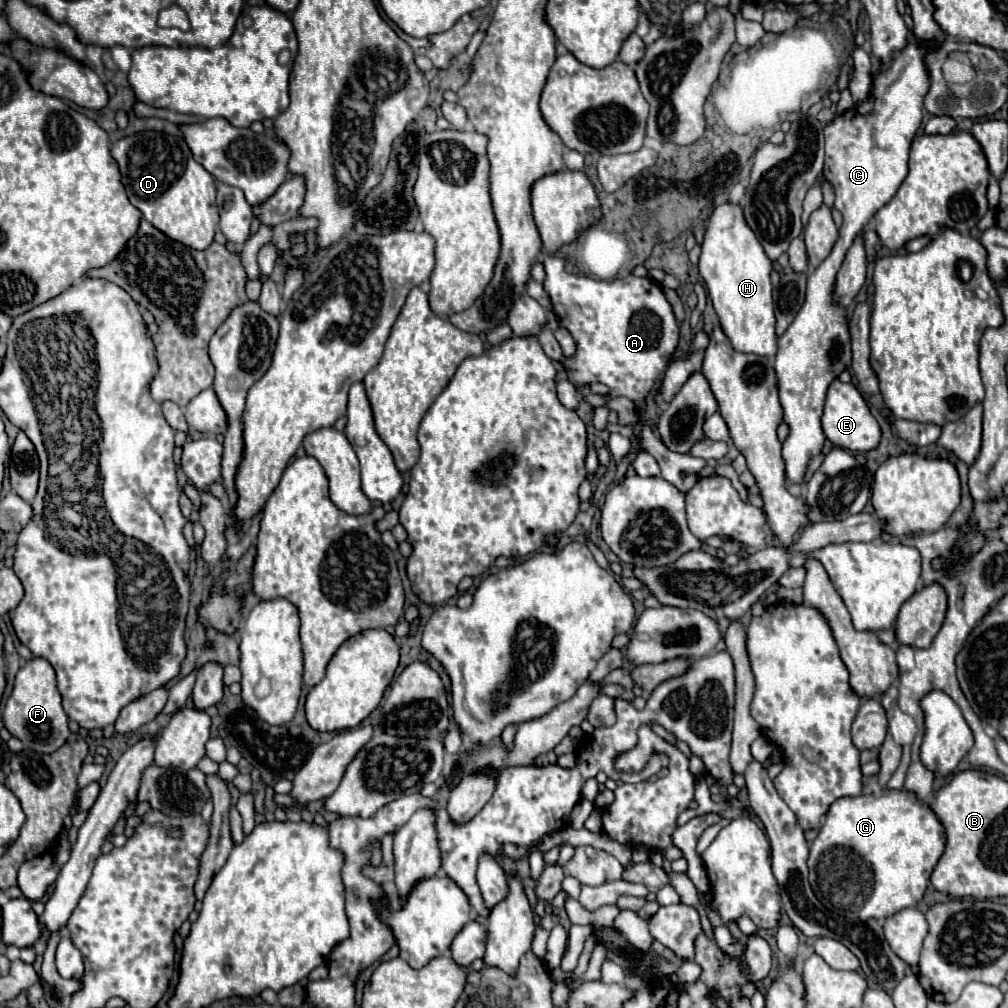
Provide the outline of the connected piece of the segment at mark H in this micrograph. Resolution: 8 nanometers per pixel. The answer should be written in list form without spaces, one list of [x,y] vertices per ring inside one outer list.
[[[729,200],[719,204],[713,210],[703,236],[699,276],[707,286],[721,328],[737,352],[759,356],[775,356],[777,352],[771,272],[773,262],[765,254],[761,242],[757,242],[753,230],[749,230],[741,206]]]

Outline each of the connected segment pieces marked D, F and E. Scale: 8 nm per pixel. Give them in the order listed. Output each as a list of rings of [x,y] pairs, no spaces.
[[[139,132],[113,144],[111,154],[119,164],[121,184],[127,190],[129,202],[141,210],[147,222],[165,236],[193,250],[205,250],[213,242],[219,222],[215,206],[215,180],[193,160],[191,150],[181,136],[165,132]]]
[[[31,658],[17,672],[13,692],[3,710],[3,724],[11,736],[19,738],[27,748],[41,754],[51,754],[67,742],[71,734],[69,718],[61,708],[61,694],[55,684],[53,666],[45,658]]]
[[[839,378],[829,384],[827,390],[827,400],[825,400],[825,412],[821,416],[821,426],[825,436],[839,448],[851,450],[851,452],[867,452],[879,444],[881,438],[881,428],[879,422],[873,418],[865,398],[861,392],[849,382],[841,382]]]

